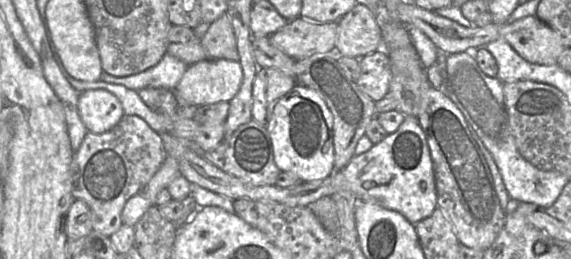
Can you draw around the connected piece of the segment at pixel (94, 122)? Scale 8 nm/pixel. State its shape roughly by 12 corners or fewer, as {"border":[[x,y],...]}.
{"border":[[105,89],[80,93],[79,116],[101,134],[124,116],[119,99]]}

